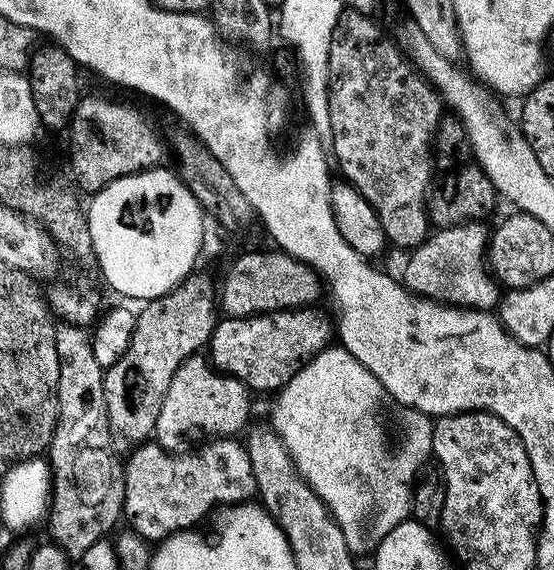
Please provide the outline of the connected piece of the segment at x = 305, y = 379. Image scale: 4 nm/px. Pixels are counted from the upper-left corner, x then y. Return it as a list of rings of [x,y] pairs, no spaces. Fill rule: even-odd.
[[[331,344],[310,358],[275,398],[269,425],[285,444],[299,474],[326,504],[352,553],[361,554],[365,548],[363,522],[384,484],[391,484],[390,497],[377,514],[377,533],[391,531],[412,515],[413,478],[432,457],[435,422],[430,415],[410,408],[402,411],[405,442],[393,454],[378,417],[378,409],[388,401],[387,390],[341,344]]]

